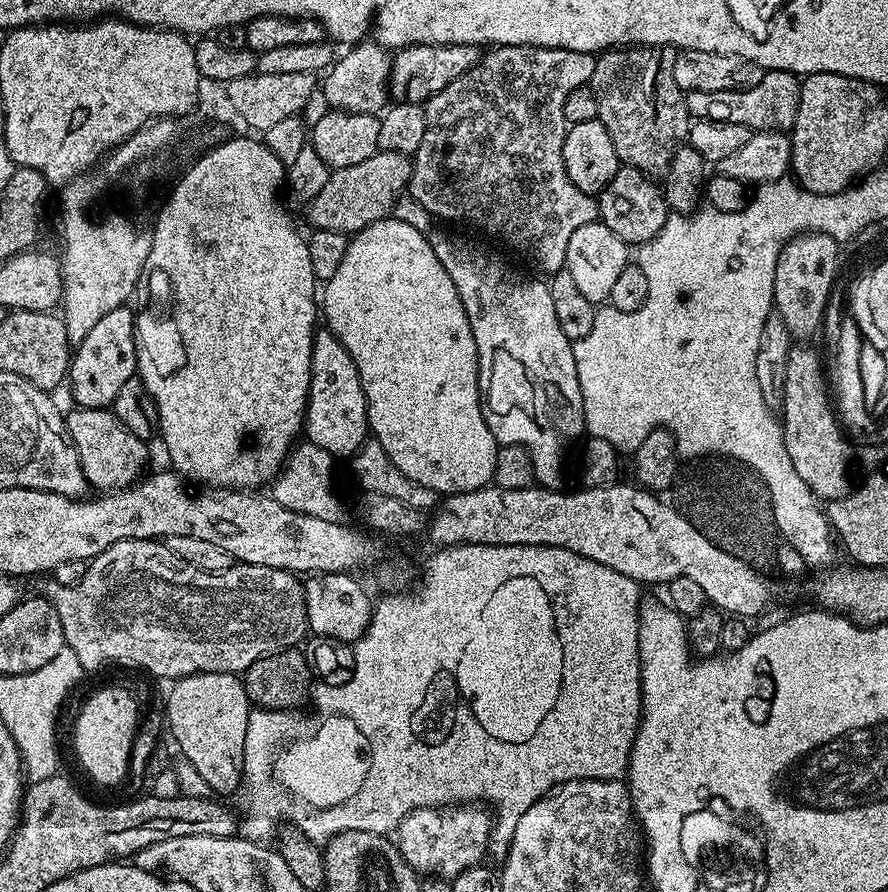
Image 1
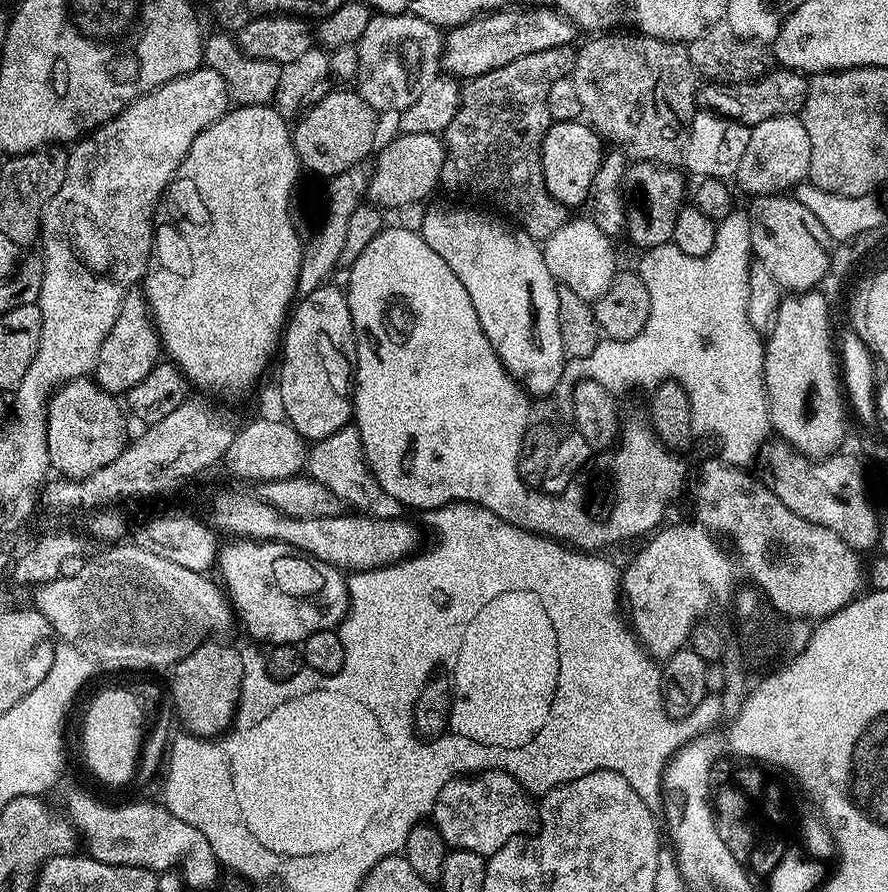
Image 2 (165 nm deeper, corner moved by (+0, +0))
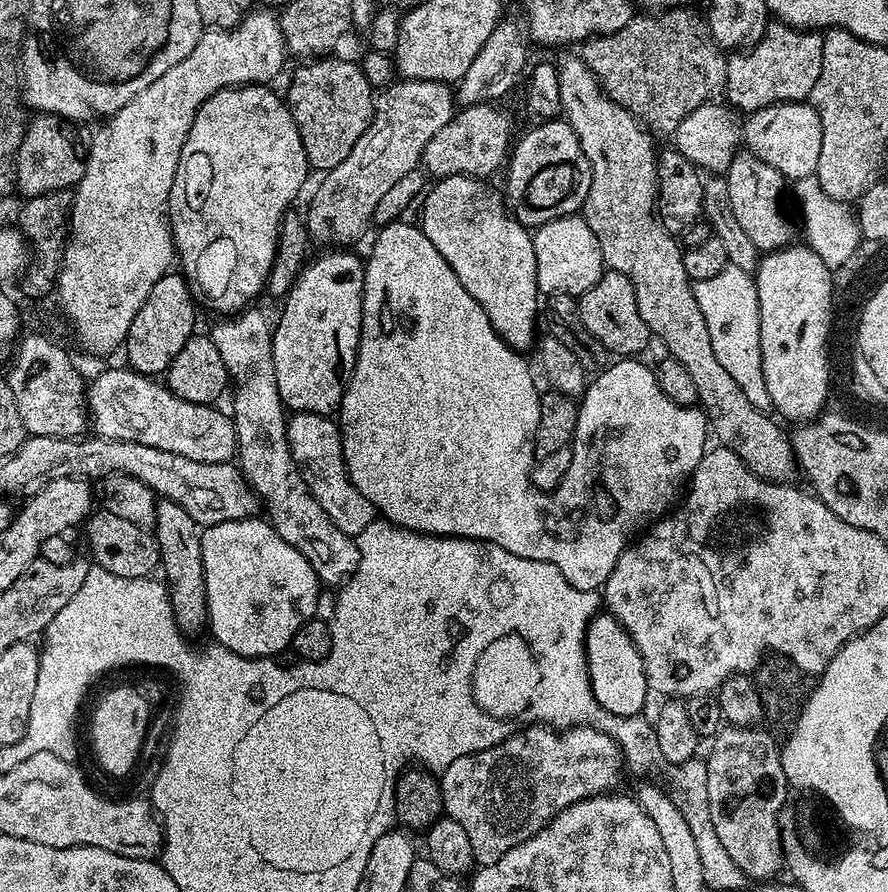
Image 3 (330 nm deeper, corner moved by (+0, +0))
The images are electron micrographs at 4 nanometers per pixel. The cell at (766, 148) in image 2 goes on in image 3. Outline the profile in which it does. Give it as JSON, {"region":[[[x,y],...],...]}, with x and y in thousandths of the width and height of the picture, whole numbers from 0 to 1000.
{"region":[[[910,114],[863,119],[837,136],[836,157],[841,169],[872,186],[884,203],[895,204],[919,195],[921,173],[926,173],[926,137]]]}

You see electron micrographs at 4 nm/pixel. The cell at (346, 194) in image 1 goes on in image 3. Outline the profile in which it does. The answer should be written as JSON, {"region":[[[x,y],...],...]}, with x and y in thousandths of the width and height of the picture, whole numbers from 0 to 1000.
{"region":[[[554,114],[528,117],[519,120],[510,129],[509,136],[498,141],[498,146],[493,146],[484,159],[480,159],[475,184],[481,196],[486,200],[516,196],[550,200],[553,198],[553,193],[559,193],[562,188],[564,192],[578,161],[577,135],[563,119]]]}

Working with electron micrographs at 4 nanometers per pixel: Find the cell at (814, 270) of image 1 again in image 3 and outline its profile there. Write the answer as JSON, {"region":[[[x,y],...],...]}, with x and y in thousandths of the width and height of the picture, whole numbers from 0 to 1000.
{"region":[[[833,168],[822,182],[818,201],[822,213],[822,231],[827,234],[836,258],[840,258],[845,271],[849,271],[849,276],[860,285],[889,277],[893,272],[892,251],[878,230],[885,210],[883,197],[876,195],[872,186],[858,182],[858,177],[854,177],[848,170]]]}

